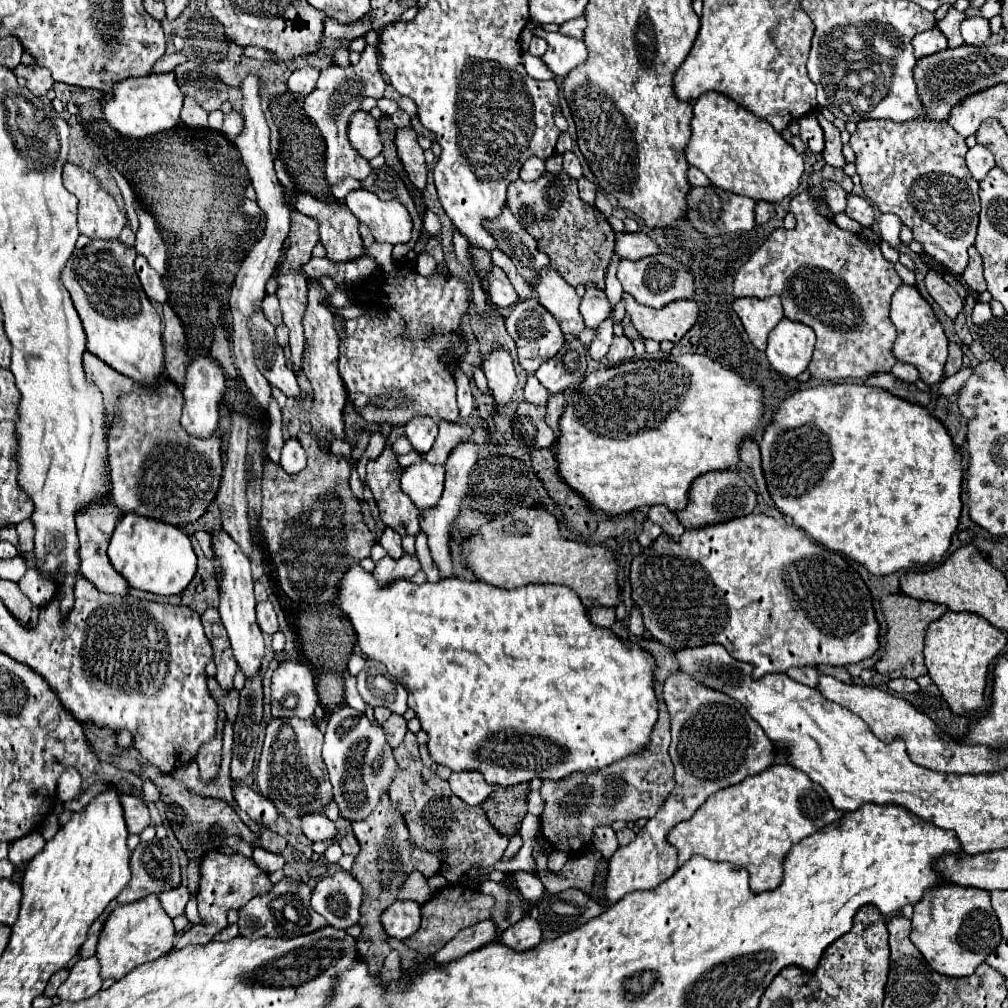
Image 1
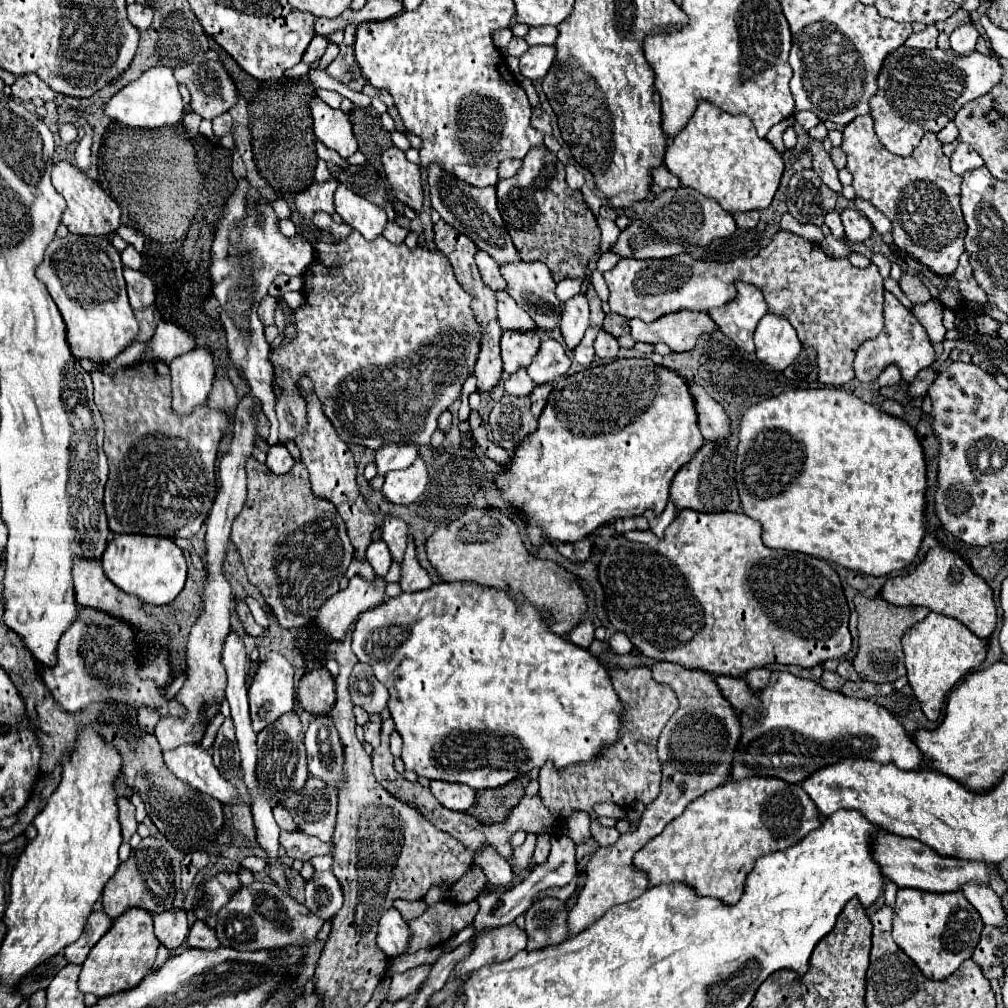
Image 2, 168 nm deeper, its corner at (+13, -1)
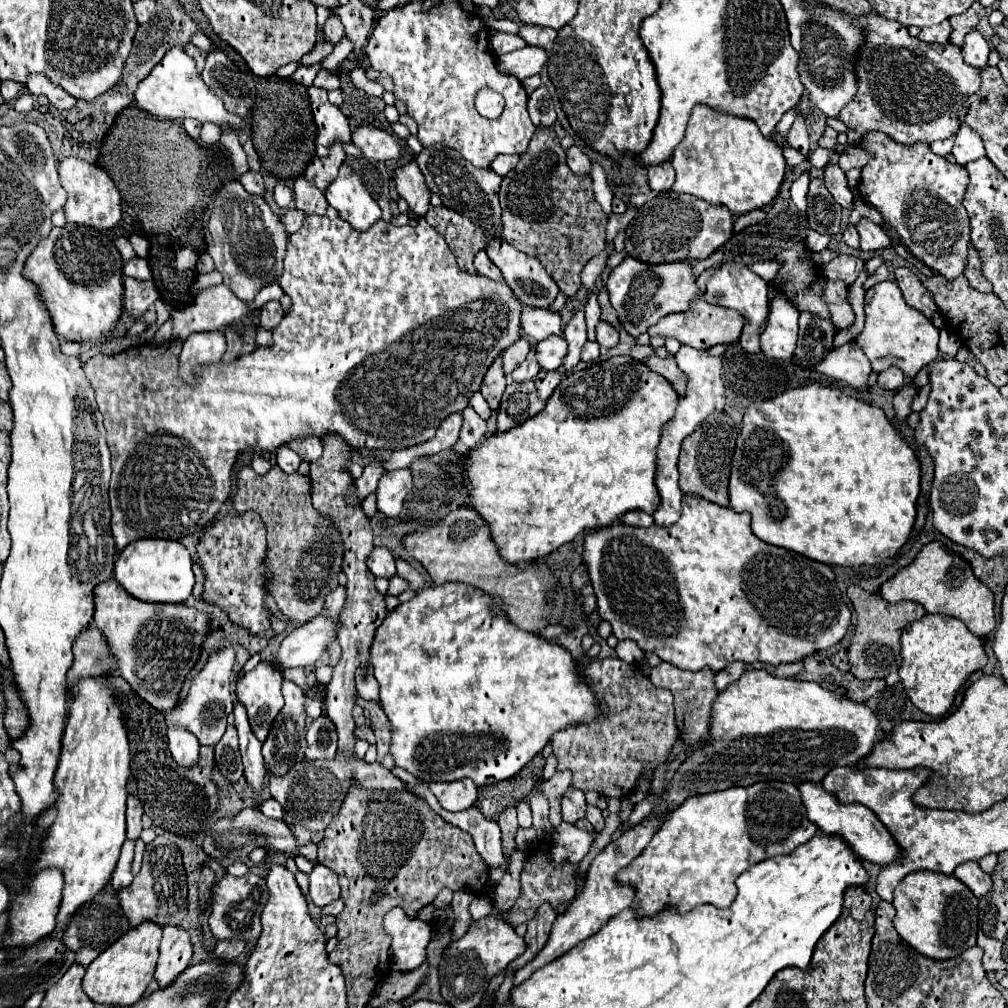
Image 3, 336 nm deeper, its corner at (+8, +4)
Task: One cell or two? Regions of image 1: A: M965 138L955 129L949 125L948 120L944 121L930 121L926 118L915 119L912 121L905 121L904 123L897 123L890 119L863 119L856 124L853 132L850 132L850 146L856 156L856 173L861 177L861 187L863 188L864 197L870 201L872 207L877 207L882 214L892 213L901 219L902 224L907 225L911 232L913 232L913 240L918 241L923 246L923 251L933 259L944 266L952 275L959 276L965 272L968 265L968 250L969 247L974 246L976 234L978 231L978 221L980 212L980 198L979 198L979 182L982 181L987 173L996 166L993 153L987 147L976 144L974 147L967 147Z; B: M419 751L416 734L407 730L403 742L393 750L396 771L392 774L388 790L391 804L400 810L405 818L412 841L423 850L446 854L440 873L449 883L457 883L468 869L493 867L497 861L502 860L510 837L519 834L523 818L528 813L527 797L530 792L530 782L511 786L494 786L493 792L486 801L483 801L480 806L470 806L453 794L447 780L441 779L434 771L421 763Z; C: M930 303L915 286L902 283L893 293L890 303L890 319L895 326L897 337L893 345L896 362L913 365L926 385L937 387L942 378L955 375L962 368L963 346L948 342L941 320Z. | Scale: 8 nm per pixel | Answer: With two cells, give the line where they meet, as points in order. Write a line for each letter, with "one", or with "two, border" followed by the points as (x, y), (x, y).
A: two, border (969, 149), (965, 153), (964, 161), (968, 171), (978, 182)
B: two, border (481, 806), (488, 820), (502, 834), (509, 837)
C: two, border (949, 343), (943, 367), (943, 377)

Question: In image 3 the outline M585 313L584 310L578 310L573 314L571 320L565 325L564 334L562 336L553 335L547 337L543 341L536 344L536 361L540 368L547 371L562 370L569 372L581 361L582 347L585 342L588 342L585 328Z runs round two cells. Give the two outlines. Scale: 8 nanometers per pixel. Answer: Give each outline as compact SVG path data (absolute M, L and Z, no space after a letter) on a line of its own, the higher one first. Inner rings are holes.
M578 310L573 314L571 320L565 325L564 338L568 345L567 354L563 358L563 366L561 370L569 372L581 361L582 347L588 342L585 328L584 310Z
M553 335L537 342L536 361L538 361L540 368L547 371L560 370L567 351L568 345L564 336Z

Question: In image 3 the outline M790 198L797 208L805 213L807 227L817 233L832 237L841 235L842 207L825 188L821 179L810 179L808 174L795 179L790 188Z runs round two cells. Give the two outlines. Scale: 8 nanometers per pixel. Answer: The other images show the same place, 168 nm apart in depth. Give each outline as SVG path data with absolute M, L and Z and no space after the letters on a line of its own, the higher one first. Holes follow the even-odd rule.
M803 174L800 178L793 181L790 188L790 198L793 200L793 204L804 213L806 212L806 196L808 194L809 182L810 176Z
M810 179L806 196L807 227L817 233L832 237L841 235L840 221L842 207L825 188L821 179Z

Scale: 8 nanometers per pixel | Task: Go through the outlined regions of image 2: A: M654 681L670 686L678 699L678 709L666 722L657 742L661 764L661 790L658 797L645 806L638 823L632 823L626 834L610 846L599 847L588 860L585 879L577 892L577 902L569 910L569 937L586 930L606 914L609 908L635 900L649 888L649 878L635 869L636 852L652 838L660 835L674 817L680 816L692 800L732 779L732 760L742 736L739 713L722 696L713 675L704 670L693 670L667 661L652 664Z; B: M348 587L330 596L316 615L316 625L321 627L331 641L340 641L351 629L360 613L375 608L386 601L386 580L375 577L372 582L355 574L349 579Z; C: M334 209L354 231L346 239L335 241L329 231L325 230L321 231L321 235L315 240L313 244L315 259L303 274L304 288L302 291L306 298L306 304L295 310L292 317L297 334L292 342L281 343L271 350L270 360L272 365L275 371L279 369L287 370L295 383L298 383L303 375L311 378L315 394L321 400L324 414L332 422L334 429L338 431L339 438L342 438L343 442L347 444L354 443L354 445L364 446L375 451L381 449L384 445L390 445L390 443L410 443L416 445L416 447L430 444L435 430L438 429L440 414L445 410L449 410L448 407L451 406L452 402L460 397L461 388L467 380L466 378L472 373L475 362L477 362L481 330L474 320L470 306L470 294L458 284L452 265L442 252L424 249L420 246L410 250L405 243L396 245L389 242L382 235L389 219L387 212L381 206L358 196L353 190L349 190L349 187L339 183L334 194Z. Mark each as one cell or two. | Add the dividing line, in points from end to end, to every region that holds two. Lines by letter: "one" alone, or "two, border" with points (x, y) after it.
A: one
B: one
C: two, border (354, 231), (358, 231), (367, 239), (382, 236)

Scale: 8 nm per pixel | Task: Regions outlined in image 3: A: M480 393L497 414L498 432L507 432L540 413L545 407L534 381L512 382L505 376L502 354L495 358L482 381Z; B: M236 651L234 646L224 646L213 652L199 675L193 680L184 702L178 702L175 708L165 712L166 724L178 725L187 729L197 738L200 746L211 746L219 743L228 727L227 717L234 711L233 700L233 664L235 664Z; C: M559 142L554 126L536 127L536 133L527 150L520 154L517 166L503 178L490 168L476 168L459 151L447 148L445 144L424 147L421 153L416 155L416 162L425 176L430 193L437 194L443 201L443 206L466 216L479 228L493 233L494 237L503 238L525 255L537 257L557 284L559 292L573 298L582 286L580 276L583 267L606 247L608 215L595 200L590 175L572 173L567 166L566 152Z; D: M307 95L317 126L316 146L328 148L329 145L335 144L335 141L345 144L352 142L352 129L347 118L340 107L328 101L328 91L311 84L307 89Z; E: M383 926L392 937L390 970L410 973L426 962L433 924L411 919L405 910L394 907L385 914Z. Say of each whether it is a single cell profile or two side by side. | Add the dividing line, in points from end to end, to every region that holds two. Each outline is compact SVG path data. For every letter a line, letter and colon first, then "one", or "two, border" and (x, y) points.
A: two, border (509, 381), (502, 393), (496, 411)
B: one
C: two, border (502, 178), (497, 194), (501, 209), (500, 225), (502, 237)
D: one
E: one

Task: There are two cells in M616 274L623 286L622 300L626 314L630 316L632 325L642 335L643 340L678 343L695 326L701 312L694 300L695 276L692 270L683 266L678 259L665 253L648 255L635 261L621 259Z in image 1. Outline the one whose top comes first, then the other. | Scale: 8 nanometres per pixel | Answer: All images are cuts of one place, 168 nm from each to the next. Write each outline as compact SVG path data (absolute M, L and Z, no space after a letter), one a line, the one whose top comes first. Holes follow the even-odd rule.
M665 253L648 255L635 261L621 259L616 274L623 286L624 294L633 296L637 303L652 309L664 309L673 301L694 300L695 298L695 276L692 270L683 266L678 259L673 259L671 255Z
M623 294L626 314L643 340L678 343L695 326L700 307L695 300L673 301L664 309L652 309L637 303L633 296Z

